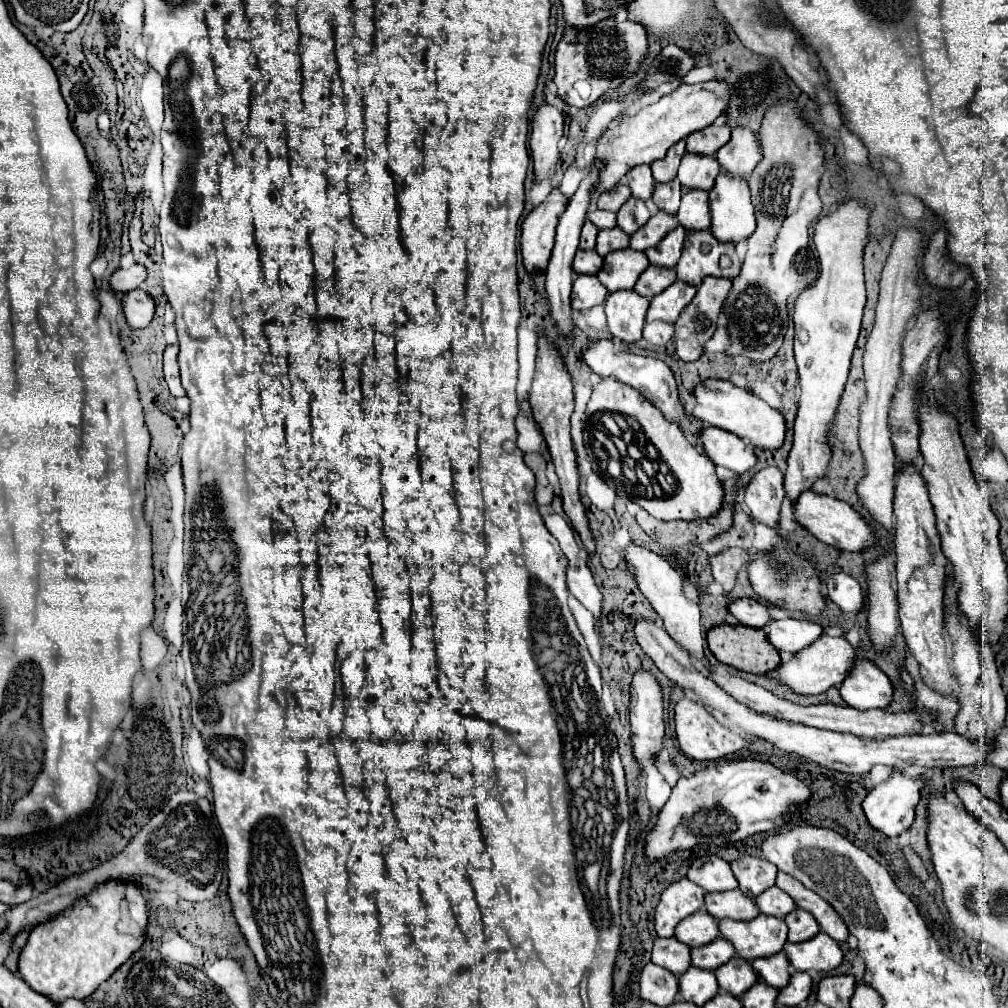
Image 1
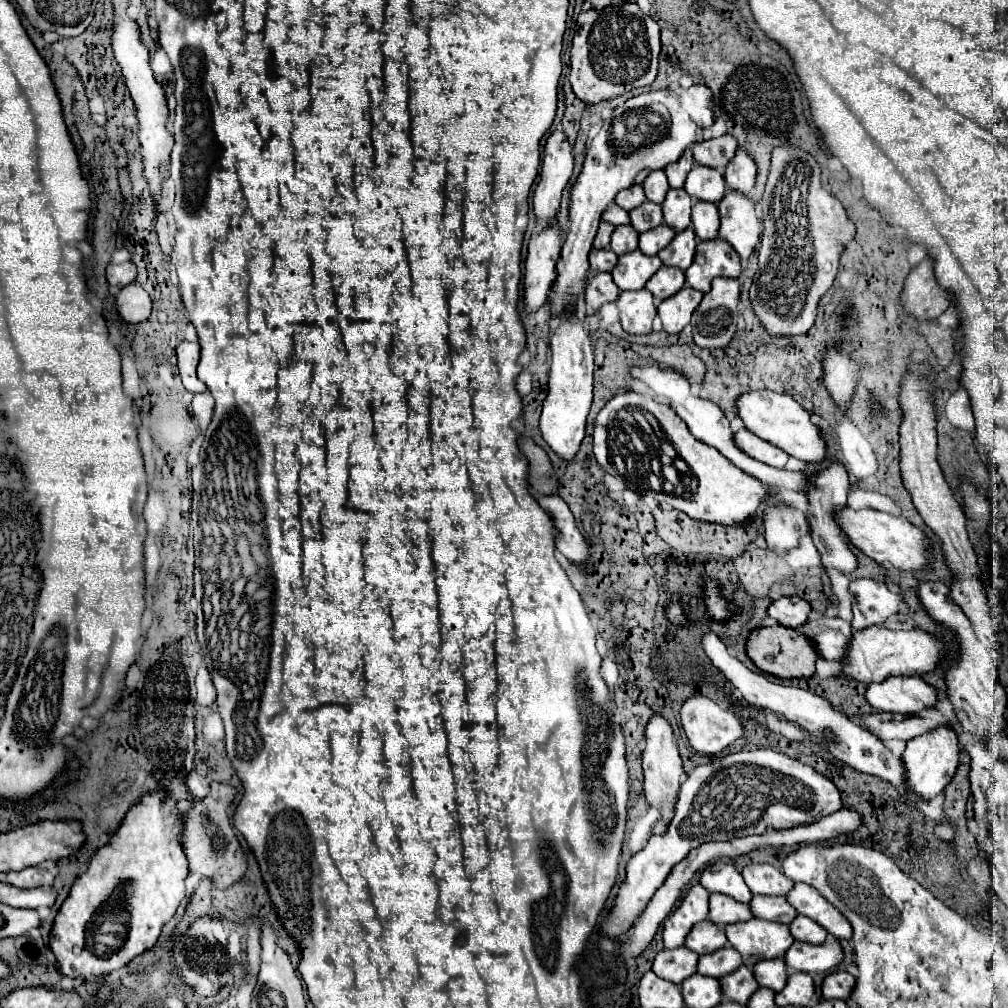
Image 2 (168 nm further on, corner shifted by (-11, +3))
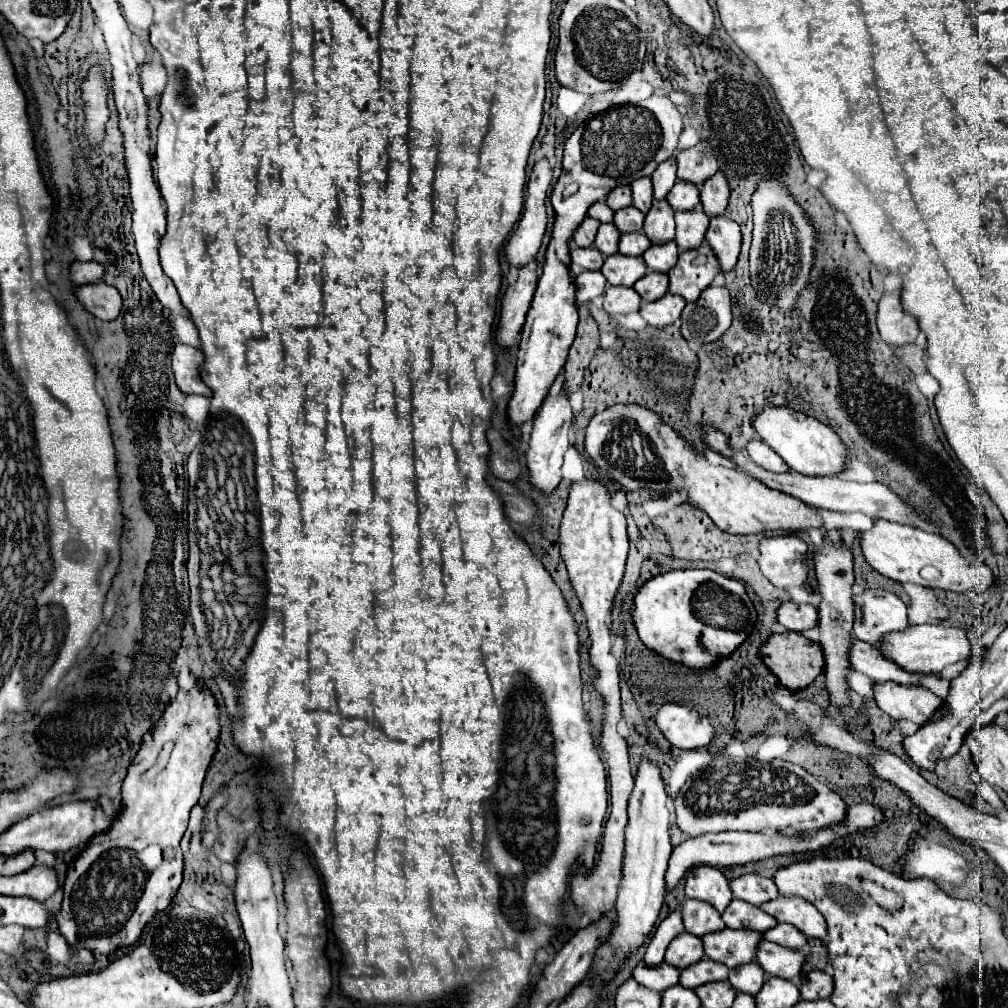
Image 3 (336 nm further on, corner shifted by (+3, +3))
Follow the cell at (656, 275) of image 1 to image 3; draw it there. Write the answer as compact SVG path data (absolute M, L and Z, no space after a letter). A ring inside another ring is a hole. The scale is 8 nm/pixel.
M647 273L641 281L637 281L633 287L641 295L643 301L657 301L667 293L667 275L661 273Z

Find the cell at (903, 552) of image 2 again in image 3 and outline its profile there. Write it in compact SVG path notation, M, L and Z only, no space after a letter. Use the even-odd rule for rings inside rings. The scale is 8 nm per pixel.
M879 519L875 521L873 529L861 535L861 549L867 563L871 563L873 569L899 583L914 583L955 593L965 591L985 593L993 587L993 571L981 559L971 561L963 557L961 551L945 537L937 533L927 533L917 527Z

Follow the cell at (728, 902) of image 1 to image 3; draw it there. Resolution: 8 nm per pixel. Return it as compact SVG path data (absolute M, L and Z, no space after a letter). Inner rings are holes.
M687 899L681 905L681 915L683 915L685 931L691 935L697 935L697 937L701 937L705 933L721 931L725 927L721 915L717 911L713 911L713 907L709 907L707 903L695 901L695 899Z

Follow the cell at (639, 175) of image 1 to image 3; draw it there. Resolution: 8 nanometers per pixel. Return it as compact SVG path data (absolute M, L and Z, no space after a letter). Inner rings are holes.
M641 177L635 179L631 183L633 189L633 207L637 207L639 211L647 213L651 203L653 203L653 185L651 185L651 177Z

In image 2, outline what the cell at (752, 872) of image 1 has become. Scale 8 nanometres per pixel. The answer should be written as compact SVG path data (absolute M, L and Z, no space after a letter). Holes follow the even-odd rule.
M753 863L743 869L743 879L753 895L787 895L793 881L777 867L767 863Z

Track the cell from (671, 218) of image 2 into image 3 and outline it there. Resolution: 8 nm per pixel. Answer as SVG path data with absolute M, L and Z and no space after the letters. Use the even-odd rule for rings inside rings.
M657 199L653 201L653 207L645 215L645 225L643 225L643 231L653 245L673 241L673 237L675 237L673 215L675 213L665 199L663 201L657 201Z

